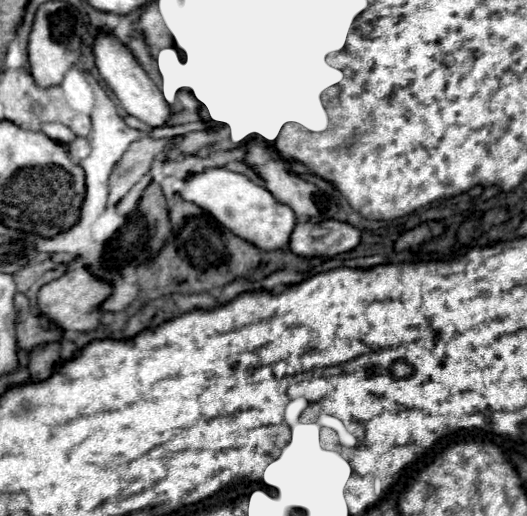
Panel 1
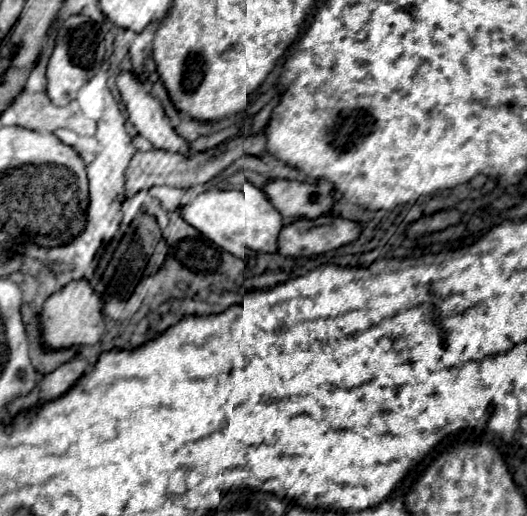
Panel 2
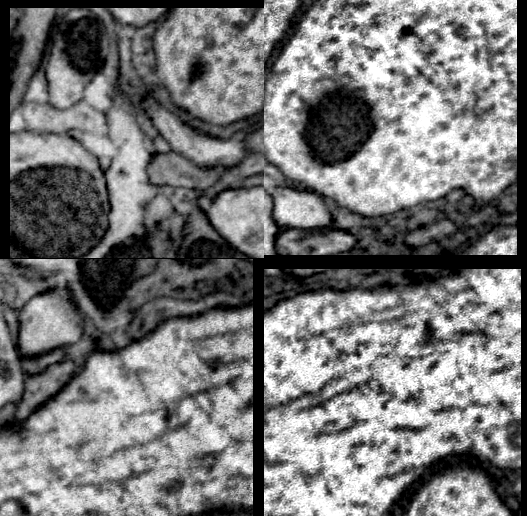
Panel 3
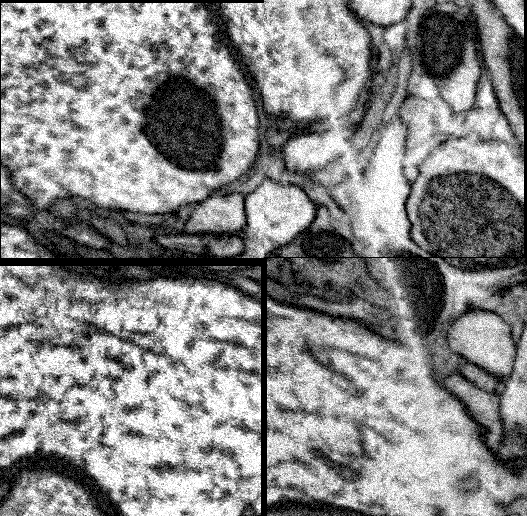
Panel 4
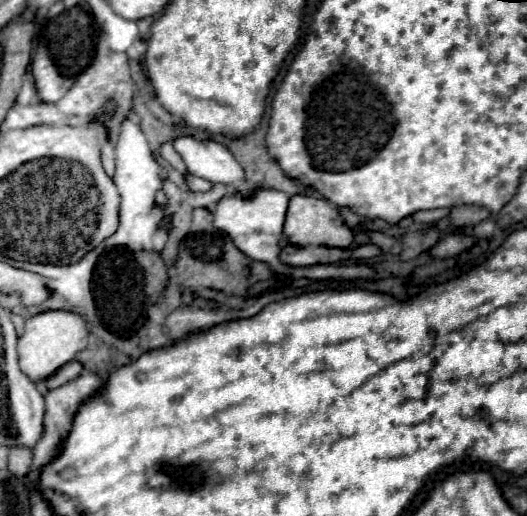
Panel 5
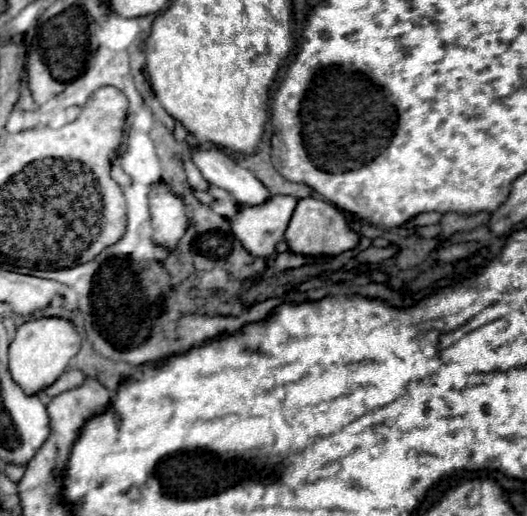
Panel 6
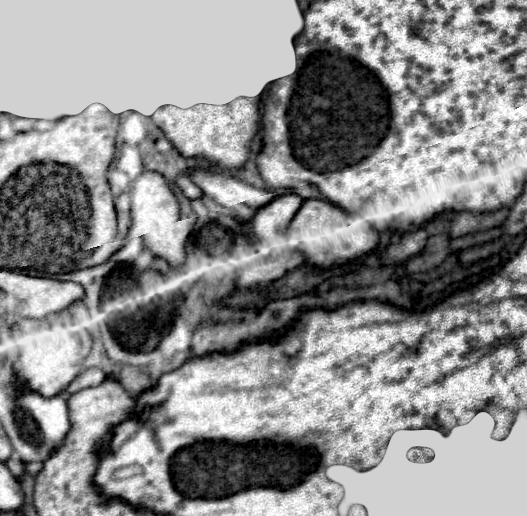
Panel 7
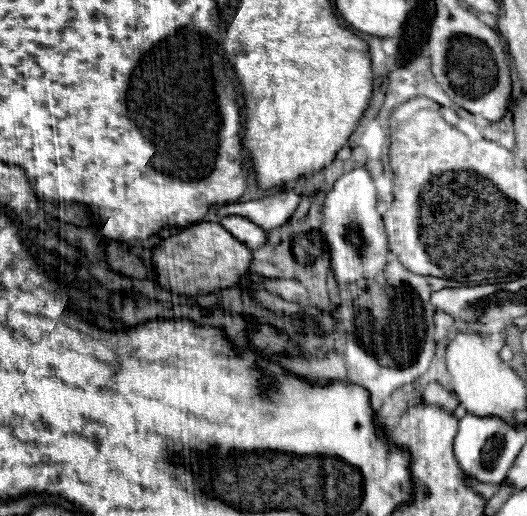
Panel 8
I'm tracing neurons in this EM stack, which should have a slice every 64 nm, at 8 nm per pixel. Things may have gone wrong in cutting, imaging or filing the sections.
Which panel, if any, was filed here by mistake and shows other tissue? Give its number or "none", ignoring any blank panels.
none

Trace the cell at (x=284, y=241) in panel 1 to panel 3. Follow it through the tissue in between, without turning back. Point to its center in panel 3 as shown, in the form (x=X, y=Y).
(x=256, y=222)

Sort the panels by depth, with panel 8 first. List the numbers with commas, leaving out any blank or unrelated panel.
8, 7, 6, 5, 4, 3, 2, 1

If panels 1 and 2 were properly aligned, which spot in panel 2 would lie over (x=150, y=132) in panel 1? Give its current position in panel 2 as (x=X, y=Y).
(x=147, y=148)

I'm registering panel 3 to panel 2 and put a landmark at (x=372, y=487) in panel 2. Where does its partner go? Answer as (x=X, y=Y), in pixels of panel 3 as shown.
(x=359, y=506)

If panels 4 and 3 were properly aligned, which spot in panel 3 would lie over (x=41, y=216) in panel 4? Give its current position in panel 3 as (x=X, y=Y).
(x=483, y=215)

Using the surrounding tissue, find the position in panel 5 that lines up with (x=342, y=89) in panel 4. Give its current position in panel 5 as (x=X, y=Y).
(x=173, y=79)

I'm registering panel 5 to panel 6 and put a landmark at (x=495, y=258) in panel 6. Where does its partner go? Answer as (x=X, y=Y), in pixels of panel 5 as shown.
(x=497, y=258)

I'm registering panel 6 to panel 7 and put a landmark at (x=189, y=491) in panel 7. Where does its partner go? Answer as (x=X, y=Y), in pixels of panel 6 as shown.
(x=178, y=497)

